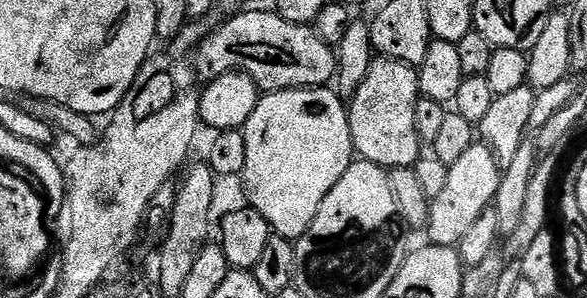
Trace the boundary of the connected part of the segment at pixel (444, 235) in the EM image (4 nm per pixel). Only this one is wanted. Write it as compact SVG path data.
M475 143L467 147L467 152L449 166L447 184L440 195L432 198L429 207L428 240L435 245L460 246L463 235L475 227L479 215L492 206L499 191L502 166L497 164L497 157L484 143Z

